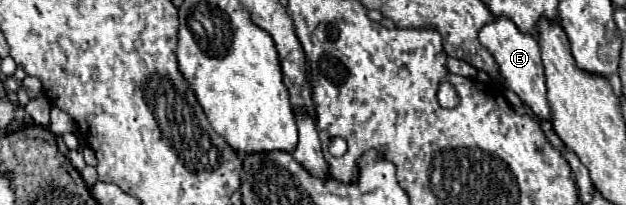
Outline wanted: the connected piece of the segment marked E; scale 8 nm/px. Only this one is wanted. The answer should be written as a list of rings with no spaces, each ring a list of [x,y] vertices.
[[[495,18],[491,24],[483,26],[479,32],[479,42],[493,54],[495,62],[499,64],[505,88],[513,90],[531,108],[537,120],[551,120],[553,114],[547,102],[547,88],[545,88],[539,42],[529,34],[521,34],[509,18]]]

